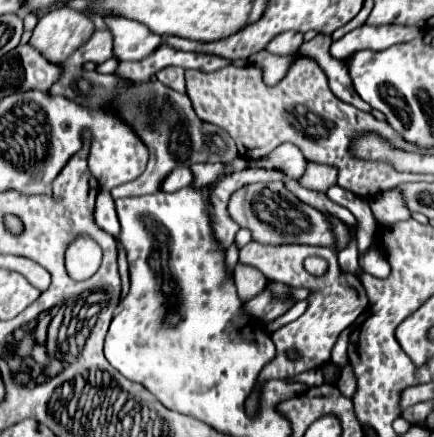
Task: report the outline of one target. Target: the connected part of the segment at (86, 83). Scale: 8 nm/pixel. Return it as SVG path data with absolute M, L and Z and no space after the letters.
M95 30L87 44L80 47L67 58L67 62L59 62L57 66L63 66L63 78L51 86L51 94L63 94L65 98L85 104L85 106L115 106L119 114L123 116L125 122L133 124L133 130L143 138L143 142L149 148L149 166L143 176L139 176L135 182L125 182L119 188L111 190L113 198L123 198L123 196L145 196L159 192L161 180L179 166L191 166L195 162L211 162L211 160L231 160L237 158L237 146L233 138L227 134L227 130L221 130L215 124L203 122L185 92L185 78L183 78L183 68L173 68L167 66L159 70L155 76L157 80L151 80L147 84L133 86L129 82L123 82L121 78L115 78L113 74L97 74L97 72L87 72L83 68L86 62L101 64L113 56L113 36L109 30Z

